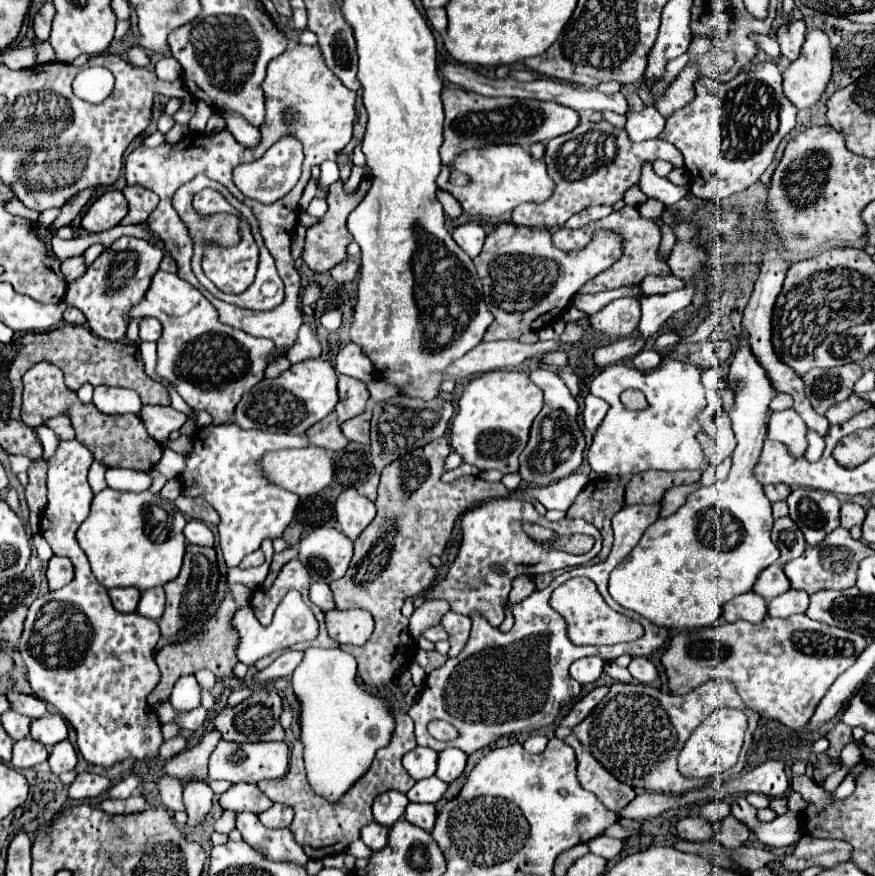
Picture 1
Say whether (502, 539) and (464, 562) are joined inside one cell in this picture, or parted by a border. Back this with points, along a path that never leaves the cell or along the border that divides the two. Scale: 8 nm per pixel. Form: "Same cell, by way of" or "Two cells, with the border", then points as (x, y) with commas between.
Same cell, by way of (471, 535), (463, 557)

